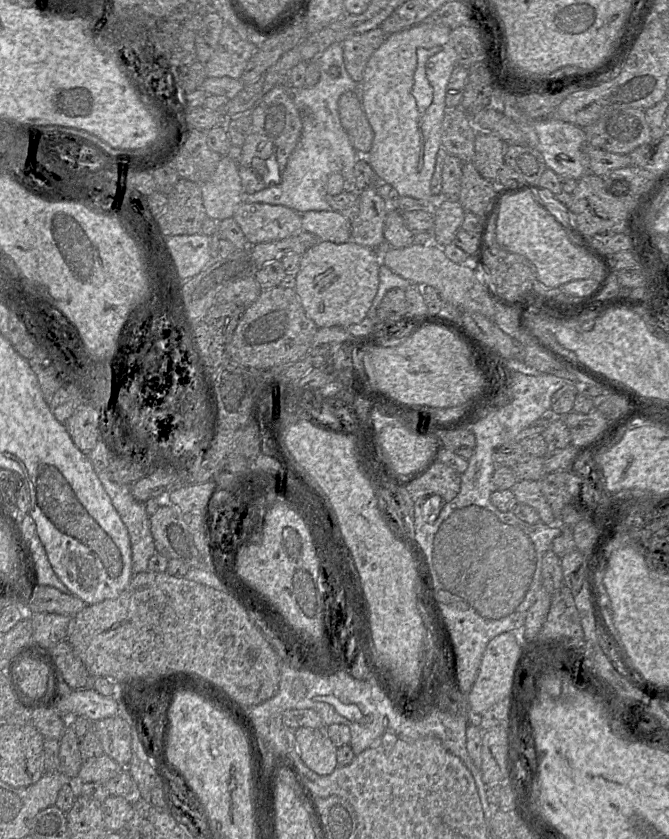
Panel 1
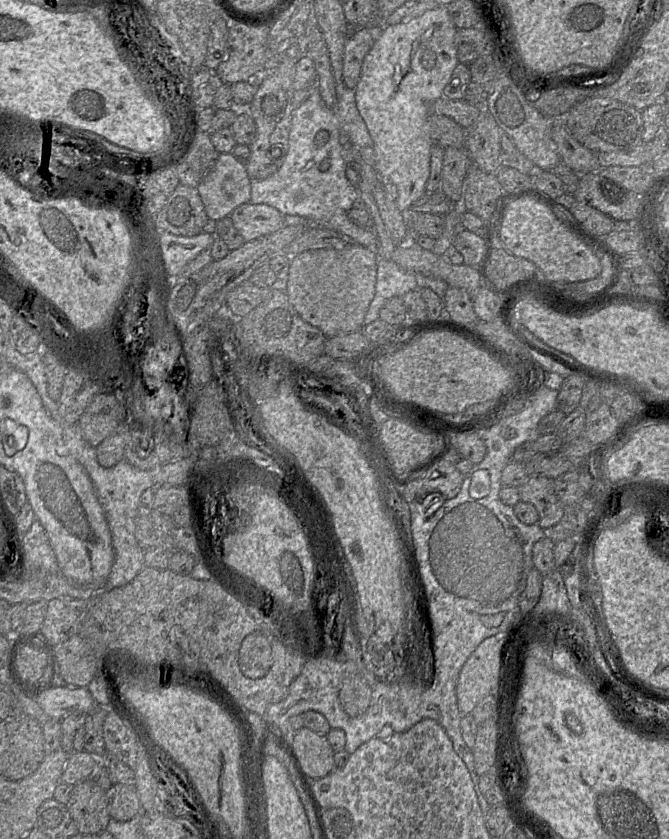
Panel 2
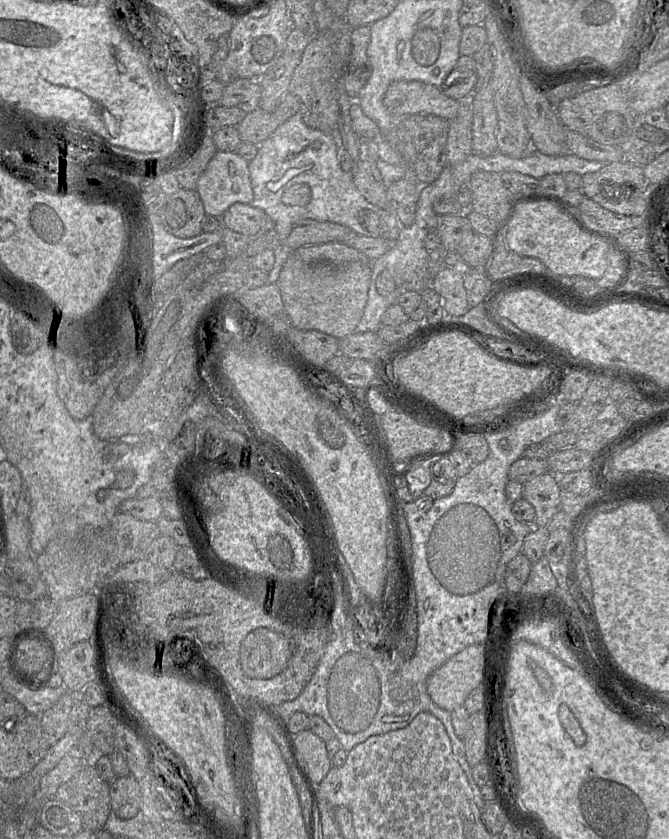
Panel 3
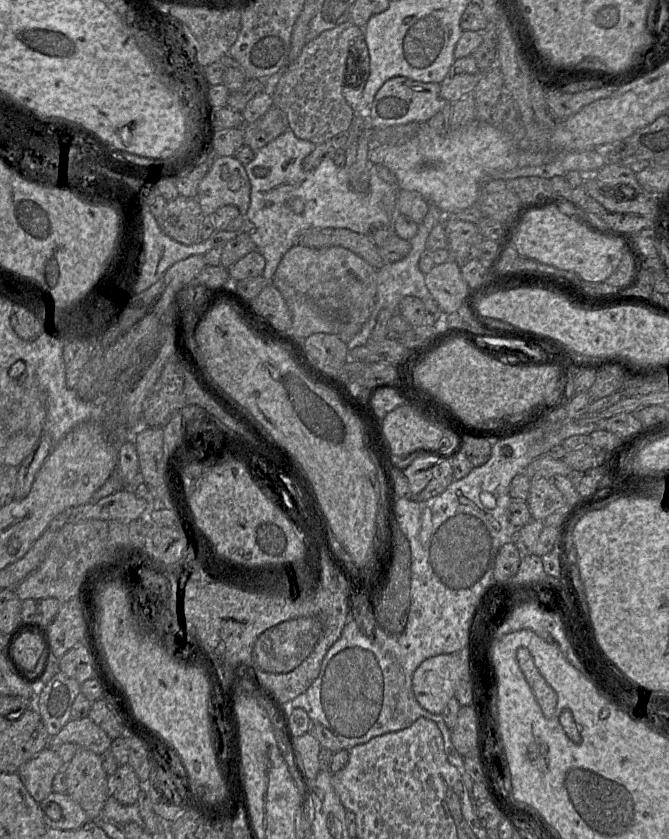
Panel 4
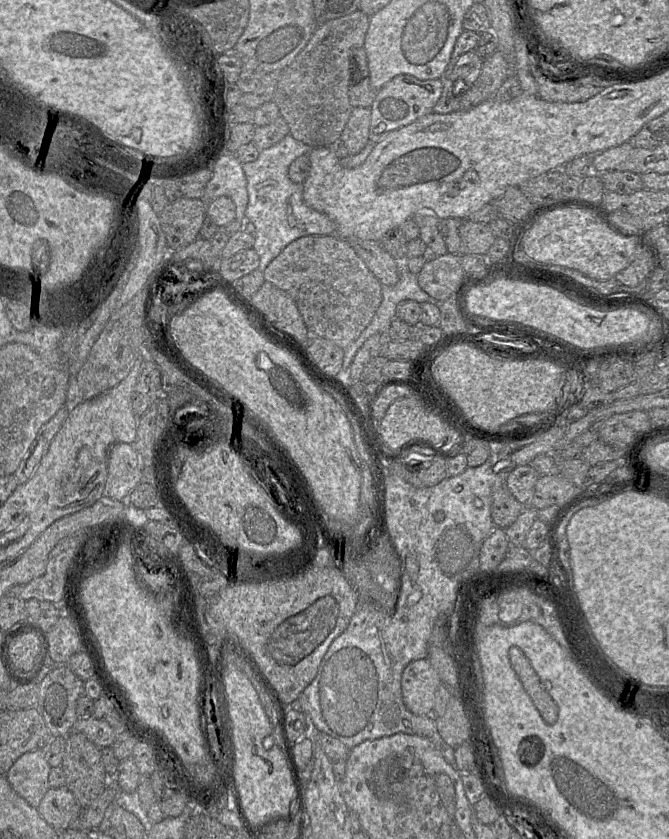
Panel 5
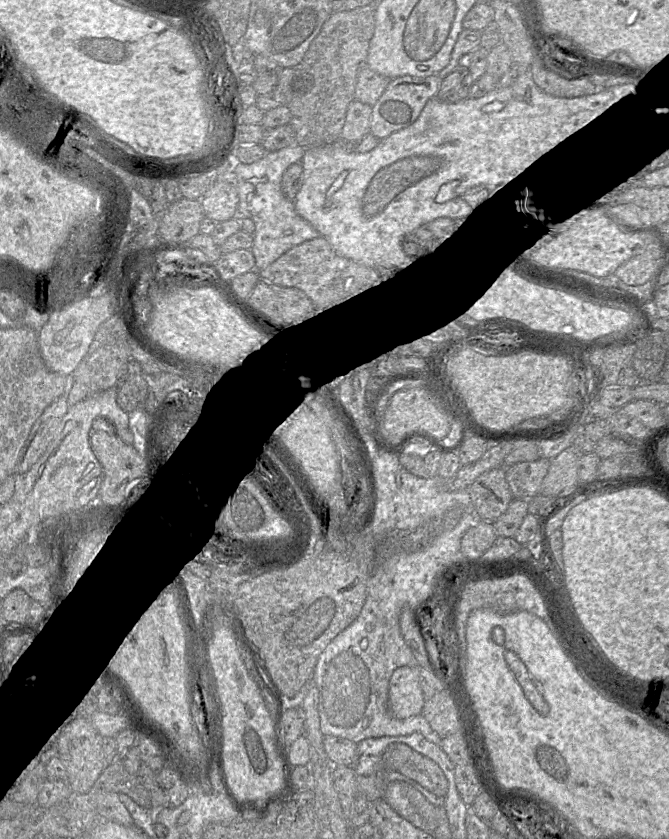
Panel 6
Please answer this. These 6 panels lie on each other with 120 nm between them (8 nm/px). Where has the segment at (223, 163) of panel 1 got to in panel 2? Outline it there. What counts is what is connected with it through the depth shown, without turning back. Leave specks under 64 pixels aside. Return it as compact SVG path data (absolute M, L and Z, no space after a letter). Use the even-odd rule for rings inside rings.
M219 153L197 190L208 219L218 221L250 201L251 179L245 164L232 153Z

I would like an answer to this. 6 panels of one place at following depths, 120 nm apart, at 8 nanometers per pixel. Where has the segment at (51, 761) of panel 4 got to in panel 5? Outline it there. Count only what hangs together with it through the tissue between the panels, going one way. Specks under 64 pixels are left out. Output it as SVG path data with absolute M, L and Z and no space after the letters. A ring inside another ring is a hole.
M42 749L21 755L5 774L11 787L31 806L38 807L51 788L49 774L51 765Z

